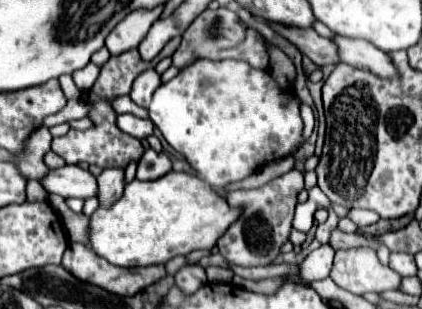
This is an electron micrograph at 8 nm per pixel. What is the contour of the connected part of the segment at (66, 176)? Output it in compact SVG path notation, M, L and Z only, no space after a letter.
M65 166L51 170L43 180L43 188L47 192L59 194L63 198L89 198L97 194L97 180L91 172L81 170L77 166Z

